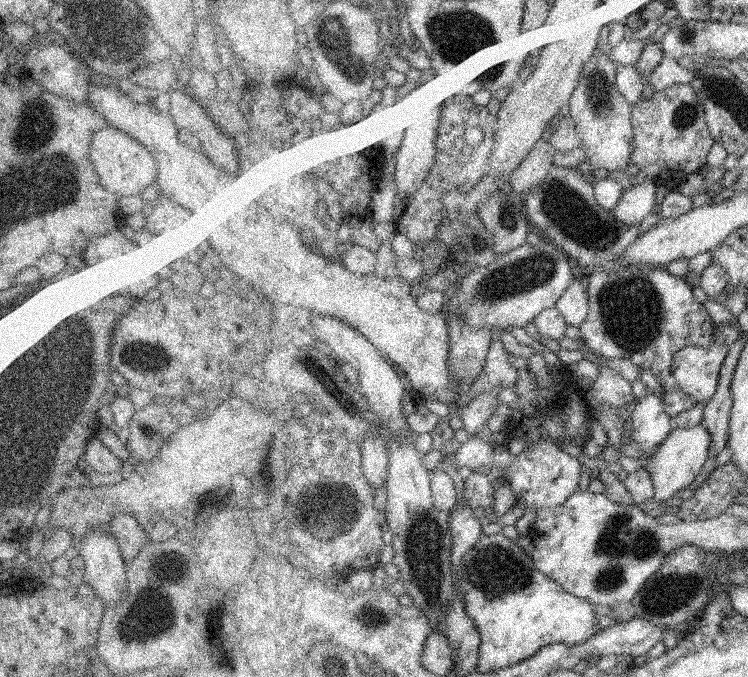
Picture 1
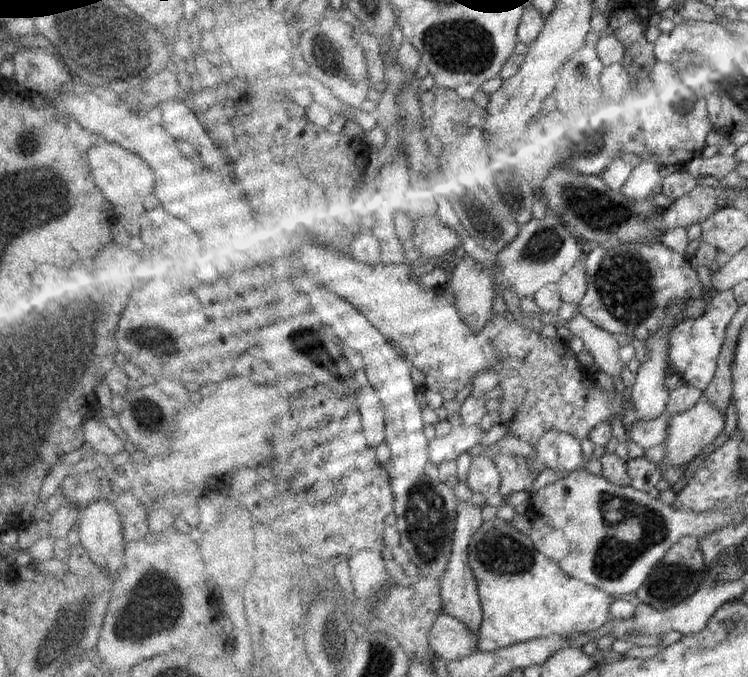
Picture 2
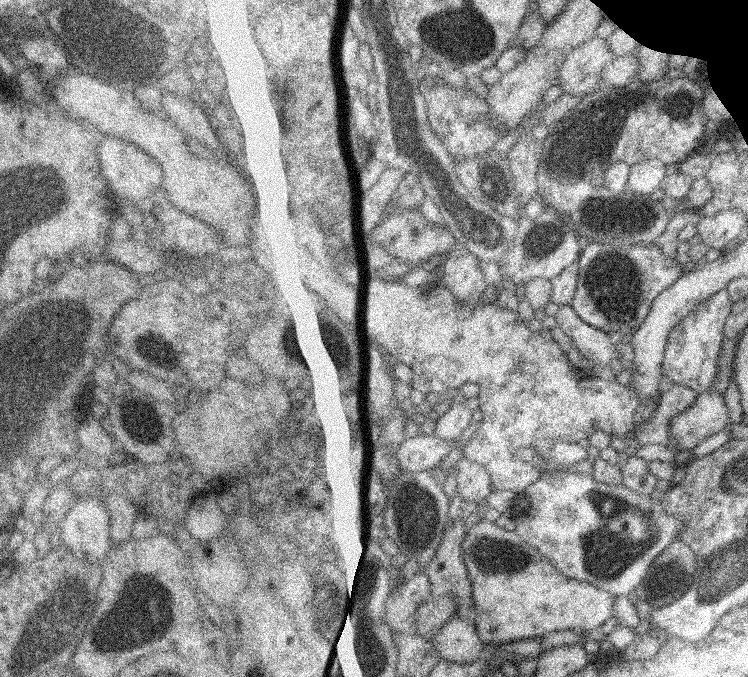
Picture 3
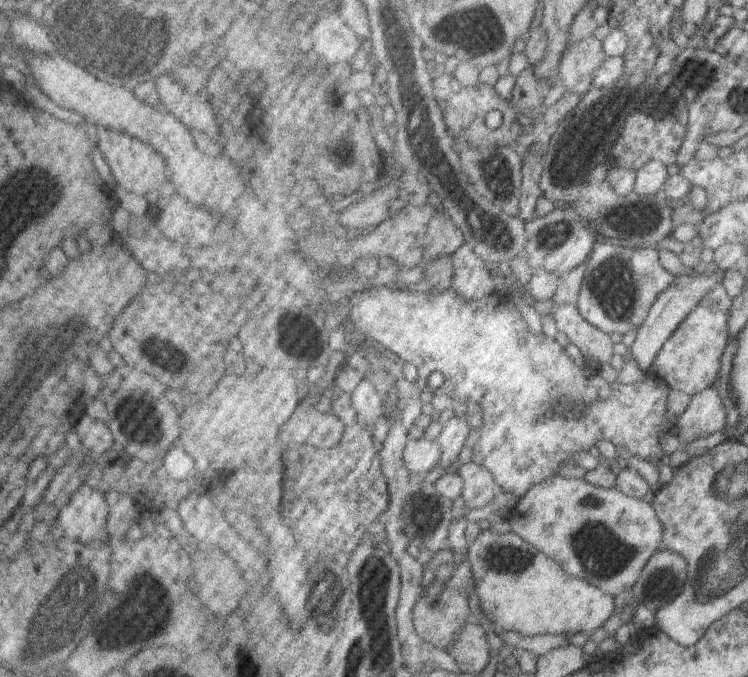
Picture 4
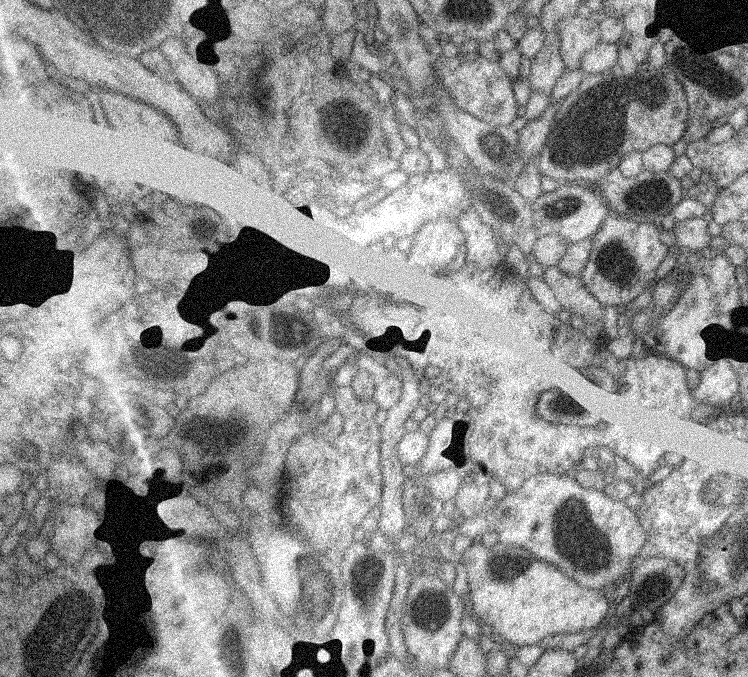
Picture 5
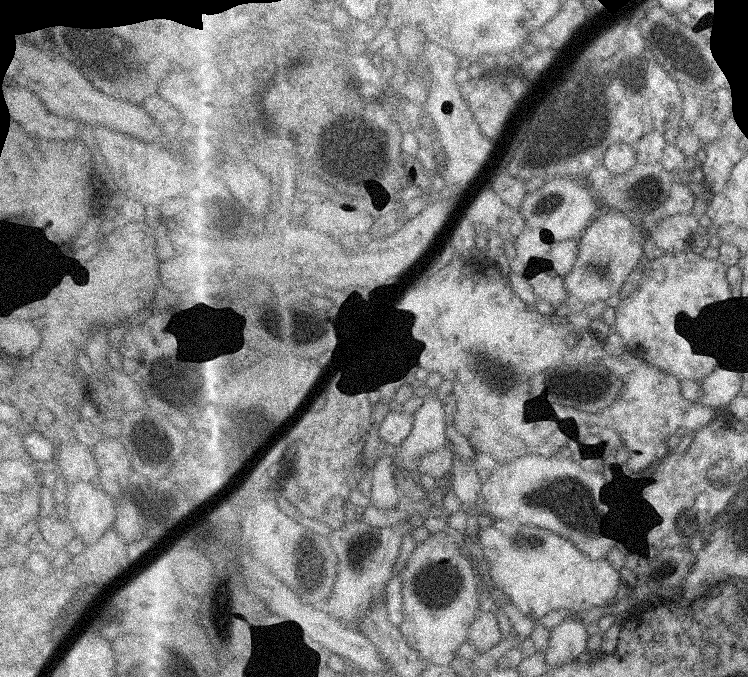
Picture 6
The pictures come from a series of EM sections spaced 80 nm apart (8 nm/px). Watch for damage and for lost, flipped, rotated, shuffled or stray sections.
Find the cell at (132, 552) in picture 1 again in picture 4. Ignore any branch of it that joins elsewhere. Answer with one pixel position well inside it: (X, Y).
(121, 509)

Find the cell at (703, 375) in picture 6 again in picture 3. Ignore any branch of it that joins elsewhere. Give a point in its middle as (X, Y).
(693, 360)

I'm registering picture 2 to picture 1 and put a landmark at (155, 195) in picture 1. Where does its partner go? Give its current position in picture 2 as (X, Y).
(151, 209)

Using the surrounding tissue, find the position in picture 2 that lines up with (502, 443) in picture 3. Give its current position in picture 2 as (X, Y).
(515, 441)

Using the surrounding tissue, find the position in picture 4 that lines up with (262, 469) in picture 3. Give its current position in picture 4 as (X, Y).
(261, 467)

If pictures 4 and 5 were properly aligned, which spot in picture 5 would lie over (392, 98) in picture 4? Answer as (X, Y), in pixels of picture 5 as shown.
(394, 76)

